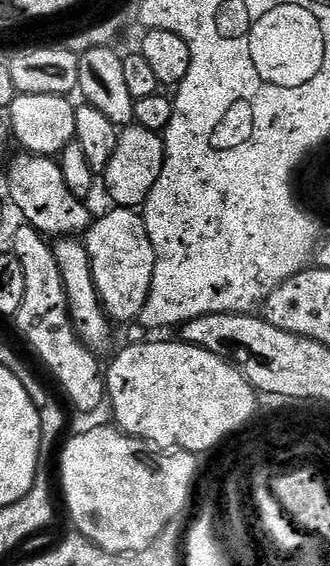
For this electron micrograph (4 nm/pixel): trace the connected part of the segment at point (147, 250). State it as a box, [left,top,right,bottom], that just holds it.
[86,207,154,323]

